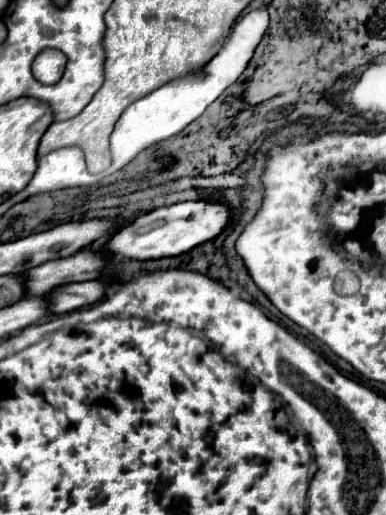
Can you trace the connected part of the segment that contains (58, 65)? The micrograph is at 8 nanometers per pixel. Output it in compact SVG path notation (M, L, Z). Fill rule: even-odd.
M48 48L40 52L40 56L36 56L36 60L32 62L32 74L38 82L54 84L64 74L64 64L66 64L64 54Z

